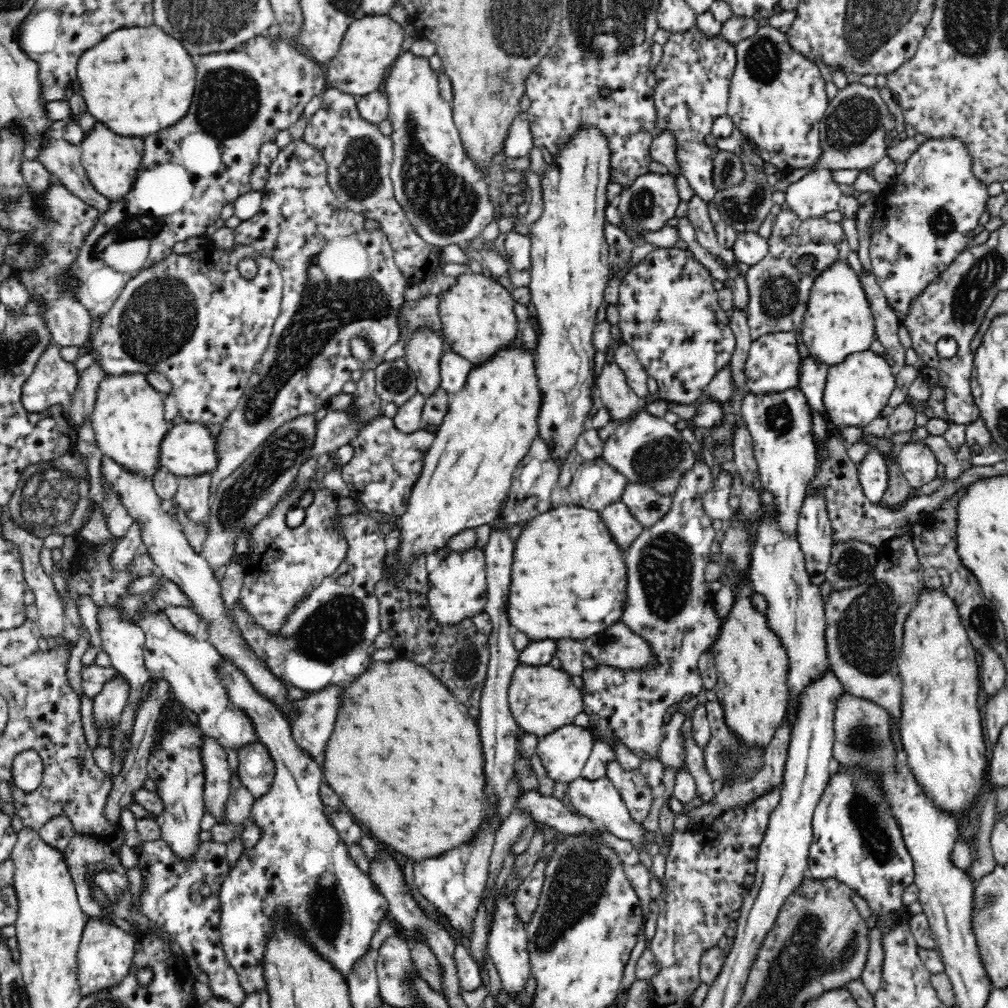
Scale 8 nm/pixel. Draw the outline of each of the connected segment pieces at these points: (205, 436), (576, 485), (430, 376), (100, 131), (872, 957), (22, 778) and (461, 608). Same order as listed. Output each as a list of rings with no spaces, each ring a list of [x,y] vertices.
[[[184,421],[176,425],[171,424],[160,452],[160,463],[166,465],[166,469],[170,469],[172,473],[182,477],[212,473],[220,462],[219,441],[216,436],[212,434],[208,425],[199,422]]]
[[[604,457],[579,460],[567,487],[569,502],[577,507],[599,510],[621,500],[628,477],[612,467]]]
[[[421,329],[405,346],[404,360],[417,376],[417,392],[425,397],[441,388],[440,360],[444,356],[443,339],[431,330]]]
[[[100,122],[85,134],[81,145],[82,164],[94,188],[111,201],[126,202],[131,193],[143,158],[144,142],[135,137],[121,137]]]
[[[875,926],[870,929],[868,934],[868,937],[870,937],[870,952],[868,952],[866,969],[860,975],[860,980],[866,986],[866,989],[875,995],[883,982],[884,929]]]
[[[26,749],[17,754],[12,768],[12,778],[16,786],[31,793],[40,786],[44,764],[36,749]]]
[[[476,548],[471,552],[452,553],[440,562],[440,565],[429,572],[429,589],[427,599],[430,604],[432,618],[442,628],[452,628],[463,621],[472,619],[474,615],[485,610],[487,601],[487,574],[485,552]]]

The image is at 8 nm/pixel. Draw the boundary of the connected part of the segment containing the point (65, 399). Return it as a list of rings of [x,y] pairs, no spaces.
[[[56,344],[40,357],[34,372],[24,383],[22,402],[32,412],[47,410],[50,406],[62,406],[63,412],[72,411],[72,402],[79,383],[74,363],[65,361]]]

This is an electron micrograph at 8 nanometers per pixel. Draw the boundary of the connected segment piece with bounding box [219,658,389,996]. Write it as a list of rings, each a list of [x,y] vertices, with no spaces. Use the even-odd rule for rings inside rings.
[[[227,658],[224,659],[224,666],[220,670],[220,674],[223,676],[224,682],[228,687],[228,693],[231,694],[232,702],[236,706],[244,709],[248,712],[248,715],[252,717],[252,722],[256,725],[256,731],[258,731],[260,742],[268,749],[270,756],[273,758],[275,765],[275,776],[274,784],[270,788],[268,794],[260,796],[254,800],[252,814],[250,814],[251,822],[256,824],[260,828],[260,840],[256,842],[256,845],[252,848],[244,849],[242,854],[239,856],[239,859],[232,864],[229,875],[225,878],[221,893],[220,893],[220,902],[221,902],[221,917],[220,917],[220,944],[222,944],[223,950],[225,952],[225,957],[229,966],[237,972],[239,975],[240,985],[245,989],[246,995],[257,994],[263,991],[268,991],[268,984],[265,980],[265,964],[264,960],[266,958],[266,949],[268,946],[268,940],[276,934],[278,930],[278,925],[284,925],[284,929],[287,930],[296,930],[297,936],[299,936],[304,942],[306,942],[309,947],[324,961],[328,963],[338,975],[343,977],[345,980],[351,977],[352,971],[355,970],[355,966],[358,965],[358,962],[368,955],[368,952],[371,952],[370,944],[372,944],[372,936],[378,928],[378,924],[386,916],[386,912],[389,912],[388,903],[386,899],[376,892],[375,884],[372,882],[372,879],[369,877],[369,874],[366,871],[360,869],[356,864],[356,861],[352,859],[352,855],[348,850],[348,843],[342,840],[338,829],[334,827],[329,819],[329,813],[325,804],[322,802],[322,797],[320,796],[320,788],[322,781],[324,781],[323,773],[323,764],[321,758],[312,757],[312,753],[306,751],[306,749],[300,747],[292,735],[292,729],[289,726],[287,718],[283,715],[280,709],[273,705],[269,700],[264,700],[261,696],[257,695],[257,692],[249,685],[249,682],[246,678],[243,677],[243,674],[231,664]]]

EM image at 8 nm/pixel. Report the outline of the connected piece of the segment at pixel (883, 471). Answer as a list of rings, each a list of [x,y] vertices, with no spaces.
[[[871,448],[866,458],[859,462],[859,477],[865,496],[872,503],[881,502],[889,486],[888,464],[877,448]]]

